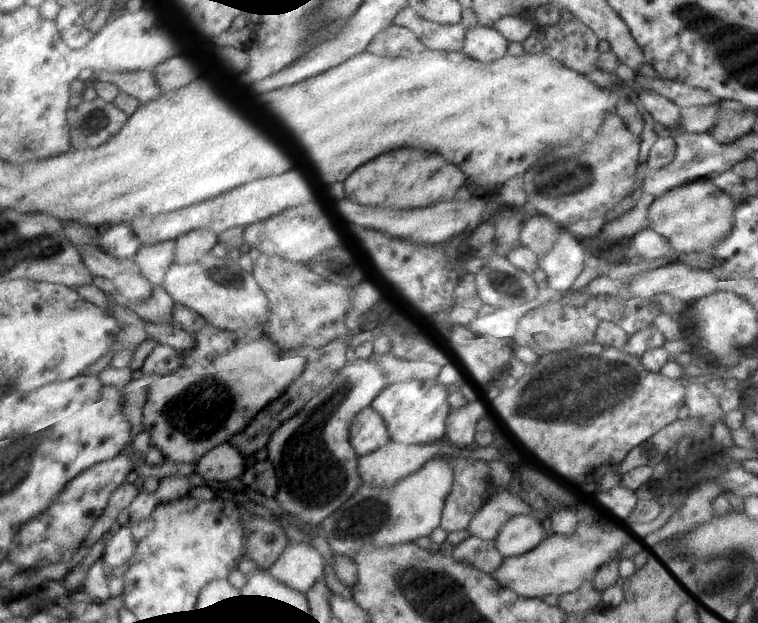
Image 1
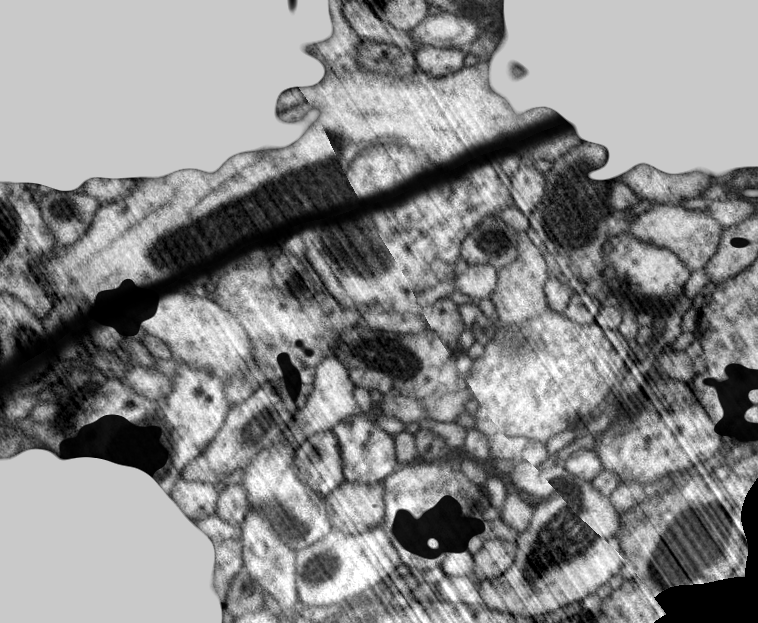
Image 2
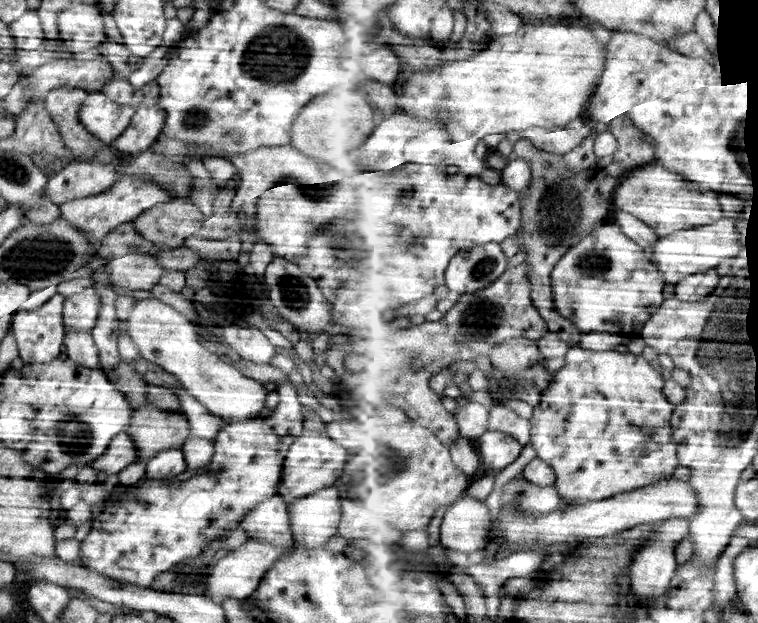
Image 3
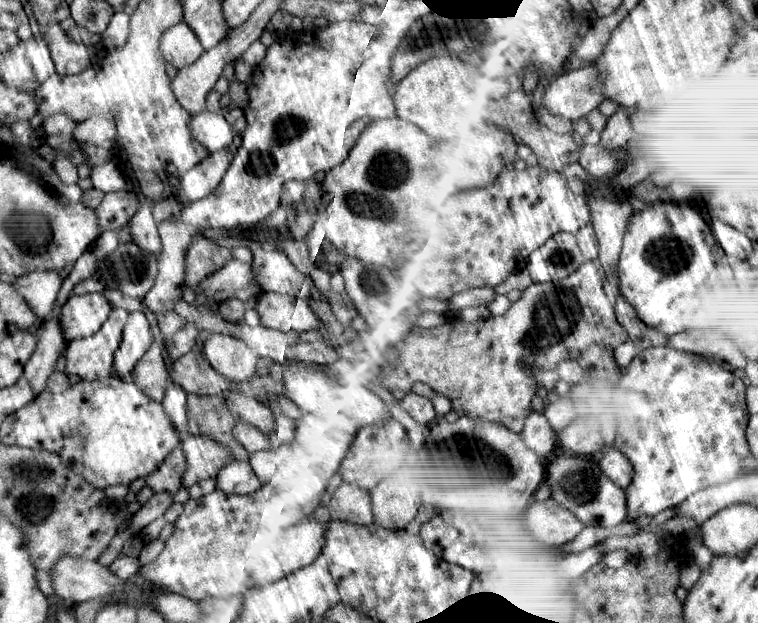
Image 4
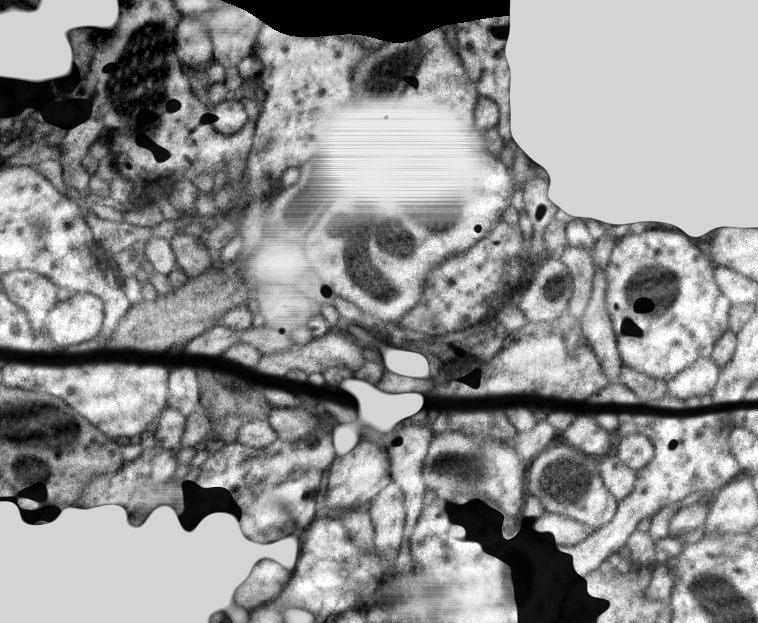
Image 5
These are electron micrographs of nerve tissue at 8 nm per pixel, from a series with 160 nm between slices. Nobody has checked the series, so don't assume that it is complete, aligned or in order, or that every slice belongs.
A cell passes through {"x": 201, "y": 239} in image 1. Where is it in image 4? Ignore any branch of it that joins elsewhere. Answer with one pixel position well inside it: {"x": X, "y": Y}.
{"x": 138, "y": 338}

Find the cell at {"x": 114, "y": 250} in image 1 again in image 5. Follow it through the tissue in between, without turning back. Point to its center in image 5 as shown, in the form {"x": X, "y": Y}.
{"x": 79, "y": 319}

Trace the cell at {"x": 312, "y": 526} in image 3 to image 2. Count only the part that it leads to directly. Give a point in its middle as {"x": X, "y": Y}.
{"x": 350, "y": 508}

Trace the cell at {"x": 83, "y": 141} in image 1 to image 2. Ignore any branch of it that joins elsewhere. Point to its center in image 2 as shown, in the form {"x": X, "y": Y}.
{"x": 69, "y": 216}

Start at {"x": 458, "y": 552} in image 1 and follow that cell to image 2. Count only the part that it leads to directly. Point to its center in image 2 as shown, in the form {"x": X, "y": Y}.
{"x": 463, "y": 590}

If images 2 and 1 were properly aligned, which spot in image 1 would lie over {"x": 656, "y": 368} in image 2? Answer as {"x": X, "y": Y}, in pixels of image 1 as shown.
{"x": 694, "y": 417}

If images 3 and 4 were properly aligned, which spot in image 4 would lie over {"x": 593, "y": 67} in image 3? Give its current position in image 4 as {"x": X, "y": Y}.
{"x": 704, "y": 53}

